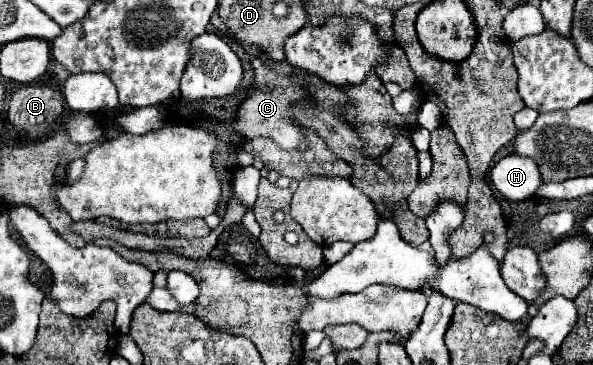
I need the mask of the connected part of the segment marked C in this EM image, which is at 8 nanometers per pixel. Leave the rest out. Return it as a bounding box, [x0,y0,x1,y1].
[233,58,305,150]

